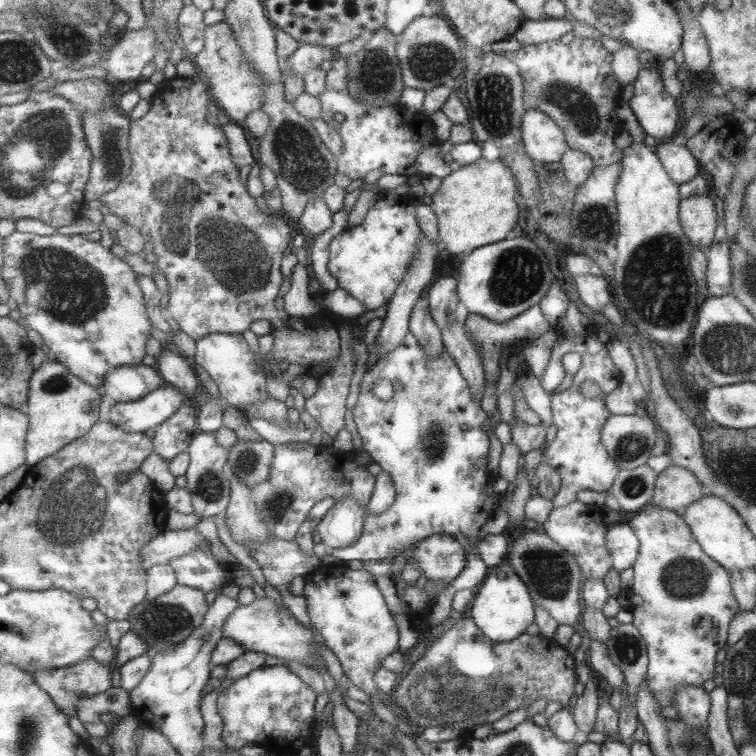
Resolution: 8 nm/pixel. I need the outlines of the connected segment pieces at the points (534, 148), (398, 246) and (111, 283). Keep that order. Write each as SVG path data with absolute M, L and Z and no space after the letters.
M528 109L522 117L522 142L534 163L560 161L569 149L562 128L536 109Z
M402 190L382 194L364 224L340 234L330 246L330 271L340 281L341 288L358 299L366 311L376 311L386 305L390 307L406 273L410 272L414 251L418 251L418 237L422 235L416 209L419 201L413 194L404 194Z
M17 230L6 239L3 274L19 305L22 324L40 333L51 349L51 355L88 384L99 387L116 368L143 364L144 358L153 352L148 342L154 326L139 274L124 257L116 256L104 241L88 240L82 234L72 236L66 230L54 236Z

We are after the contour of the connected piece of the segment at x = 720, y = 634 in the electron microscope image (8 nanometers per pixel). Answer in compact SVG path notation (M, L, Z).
M648 503L645 507L634 513L628 524L636 533L640 544L638 558L634 565L632 565L634 582L632 582L633 592L632 596L630 596L628 608L633 614L634 626L640 631L640 635L642 635L647 646L646 650L648 653L649 665L647 668L646 685L648 685L648 689L654 693L656 701L660 703L660 708L669 705L674 706L674 693L678 691L678 687L682 687L682 685L704 686L706 680L715 677L714 670L716 668L716 655L721 648L726 647L730 622L732 622L734 616L740 612L738 601L731 588L731 571L726 570L726 568L718 564L714 559L711 559L710 556L702 550L702 547L693 535L691 528L686 524L686 520L684 520L683 516L680 516L677 512Z

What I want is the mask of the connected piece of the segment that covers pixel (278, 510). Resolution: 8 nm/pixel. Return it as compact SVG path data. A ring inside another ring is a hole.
M293 444L279 446L270 479L253 488L258 510L266 524L270 524L270 532L274 537L296 540L313 508L332 496L338 501L344 500L346 496L358 500L368 511L377 488L378 476L374 476L365 465L362 466L356 459L358 456L358 450L348 452L333 445L312 444L304 449L295 448Z

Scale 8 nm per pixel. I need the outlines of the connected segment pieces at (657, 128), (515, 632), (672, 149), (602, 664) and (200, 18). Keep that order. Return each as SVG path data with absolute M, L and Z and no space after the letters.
M641 67L634 81L633 98L626 102L642 130L656 138L675 138L680 117L679 102L664 89L661 69Z
M504 562L490 570L472 602L472 619L480 631L494 642L510 641L522 633L526 633L528 626L534 622L535 602L530 591L522 582L515 570Z
M666 142L655 146L654 150L666 172L676 184L688 182L698 173L702 173L698 159L684 145Z
M592 639L587 652L587 662L597 674L604 678L610 686L622 690L622 684L625 676L618 668L617 664L610 658L609 650L606 643Z
M193 2L186 5L180 16L180 31L182 31L182 45L187 56L195 58L205 51L209 25L206 24L206 10L198 8Z

